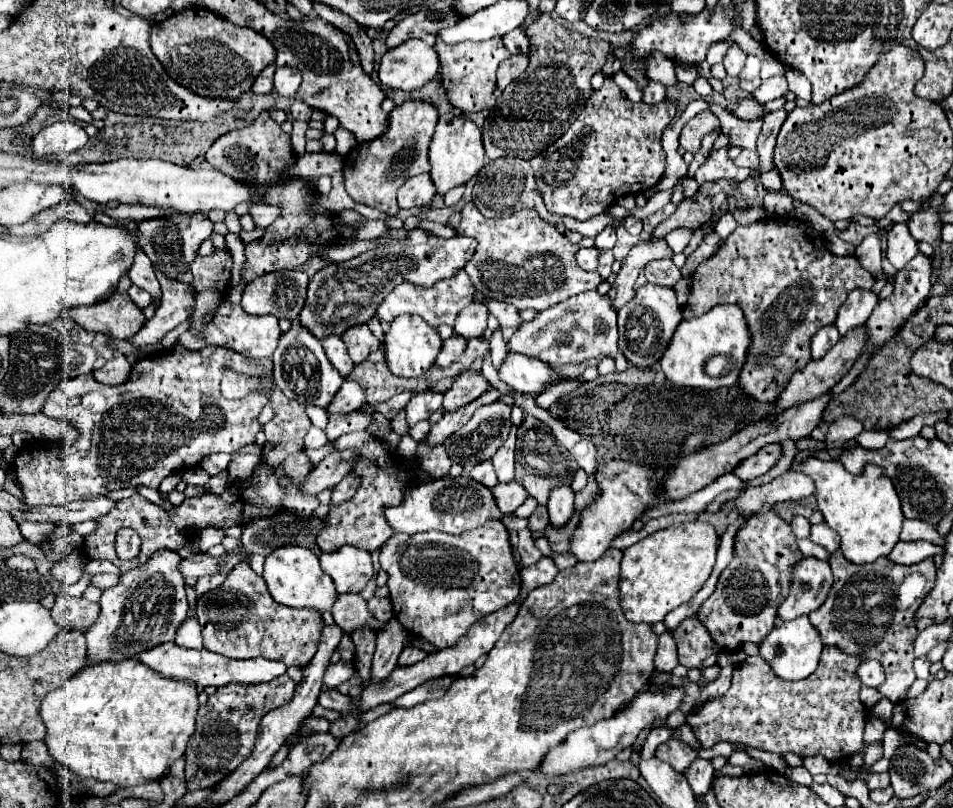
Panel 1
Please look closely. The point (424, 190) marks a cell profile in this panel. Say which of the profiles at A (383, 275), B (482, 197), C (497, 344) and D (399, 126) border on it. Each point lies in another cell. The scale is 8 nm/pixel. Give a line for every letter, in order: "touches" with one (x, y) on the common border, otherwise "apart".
A: apart
B: apart
C: apart
D: touches (402, 184)

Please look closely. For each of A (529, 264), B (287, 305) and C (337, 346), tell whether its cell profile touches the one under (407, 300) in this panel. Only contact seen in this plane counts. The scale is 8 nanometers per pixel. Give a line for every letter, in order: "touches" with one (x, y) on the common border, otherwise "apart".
A: touches (469, 279)
B: apart
C: apart

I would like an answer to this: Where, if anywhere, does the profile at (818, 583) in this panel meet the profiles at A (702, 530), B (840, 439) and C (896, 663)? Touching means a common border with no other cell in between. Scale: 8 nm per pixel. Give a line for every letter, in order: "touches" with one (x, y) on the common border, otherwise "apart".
A: apart
B: apart
C: touches (828, 591)

